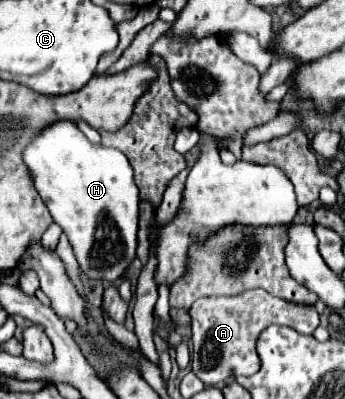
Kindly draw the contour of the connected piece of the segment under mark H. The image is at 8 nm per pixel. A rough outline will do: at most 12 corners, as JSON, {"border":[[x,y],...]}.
{"border":[[55,121],[23,161],[83,273],[135,259],[127,157]]}

